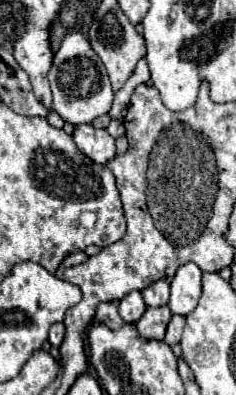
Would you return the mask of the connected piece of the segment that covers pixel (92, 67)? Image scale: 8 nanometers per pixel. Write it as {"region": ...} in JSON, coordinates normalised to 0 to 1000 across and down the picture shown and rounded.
{"region":[[[280,86],[254,127],[229,142],[229,162],[203,182],[203,203],[229,238],[229,278],[297,314],[381,314],[398,299],[458,289],[475,273],[475,223],[441,162],[390,132],[373,101],[347,86]]]}

